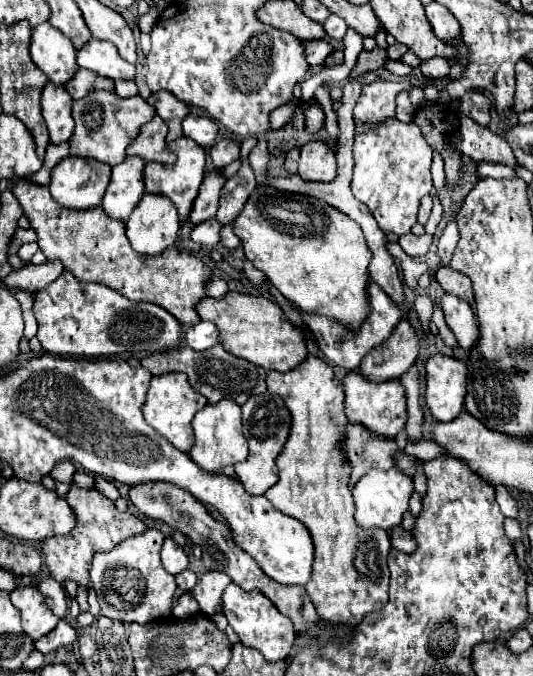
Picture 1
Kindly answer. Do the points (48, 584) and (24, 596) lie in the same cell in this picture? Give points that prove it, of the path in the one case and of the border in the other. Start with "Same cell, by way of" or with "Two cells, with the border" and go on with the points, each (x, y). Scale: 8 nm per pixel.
Two cells, with the border (35, 585), (45, 598), (45, 603), (49, 606), (49, 609), (60, 618)

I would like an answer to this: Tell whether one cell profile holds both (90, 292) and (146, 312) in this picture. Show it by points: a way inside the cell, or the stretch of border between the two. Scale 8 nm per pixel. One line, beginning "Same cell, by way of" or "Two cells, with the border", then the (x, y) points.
Same cell, by way of (131, 307)

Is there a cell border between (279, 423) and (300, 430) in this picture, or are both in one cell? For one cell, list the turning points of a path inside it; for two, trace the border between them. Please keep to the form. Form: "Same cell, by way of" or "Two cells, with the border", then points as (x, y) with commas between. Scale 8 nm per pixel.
Two cells, with the border (265, 494), (279, 480), (276, 460), (289, 438), (291, 428), (291, 416), (285, 402), (278, 395), (269, 393), (268, 390)

